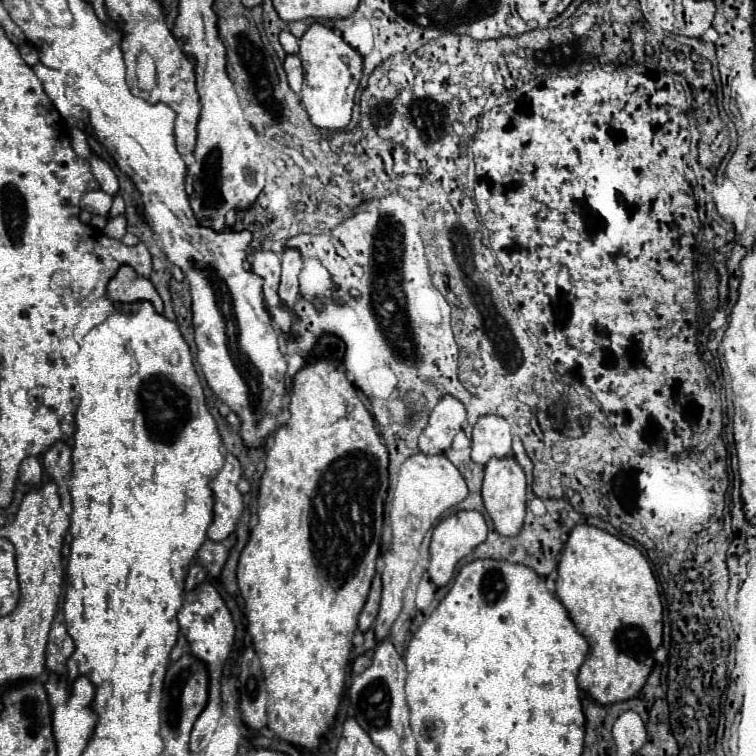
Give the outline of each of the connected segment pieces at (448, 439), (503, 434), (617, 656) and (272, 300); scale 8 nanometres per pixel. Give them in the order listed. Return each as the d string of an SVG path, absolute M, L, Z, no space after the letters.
M445 395L431 411L429 425L419 435L419 449L425 455L445 453L451 447L453 437L461 431L465 419L467 413L463 403L451 395Z
M481 417L471 435L471 459L473 463L487 463L493 457L511 455L511 427L503 417Z
M577 525L565 543L565 551L561 553L555 585L557 599L565 605L575 629L589 643L589 655L577 677L579 687L601 705L637 697L651 673L655 663L653 655L663 638L663 606L658 583L645 556L633 545L623 543L607 531L591 525Z
M257 251L253 255L253 271L263 277L263 295L269 307L281 307L277 295L279 277L281 277L281 257L273 251Z

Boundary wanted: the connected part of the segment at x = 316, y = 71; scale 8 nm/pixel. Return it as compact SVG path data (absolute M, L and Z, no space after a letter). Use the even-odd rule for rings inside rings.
M313 23L299 43L301 43L299 59L305 71L301 103L309 113L311 123L319 129L347 127L347 123L351 121L355 91L361 81L361 69L363 69L361 55L353 47L349 47L337 31L321 23Z

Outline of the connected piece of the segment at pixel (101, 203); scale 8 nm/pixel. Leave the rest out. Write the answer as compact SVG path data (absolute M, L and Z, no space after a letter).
M87 191L81 197L81 209L87 209L89 213L105 217L111 209L111 201L113 201L113 197L103 191Z

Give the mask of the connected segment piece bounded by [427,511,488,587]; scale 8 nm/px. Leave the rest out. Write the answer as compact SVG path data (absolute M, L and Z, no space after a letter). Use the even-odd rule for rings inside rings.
M459 511L447 519L443 519L435 529L433 529L433 539L431 539L431 563L429 563L429 577L437 587L445 587L454 577L457 563L467 557L477 545L481 545L487 539L488 527L479 511Z

